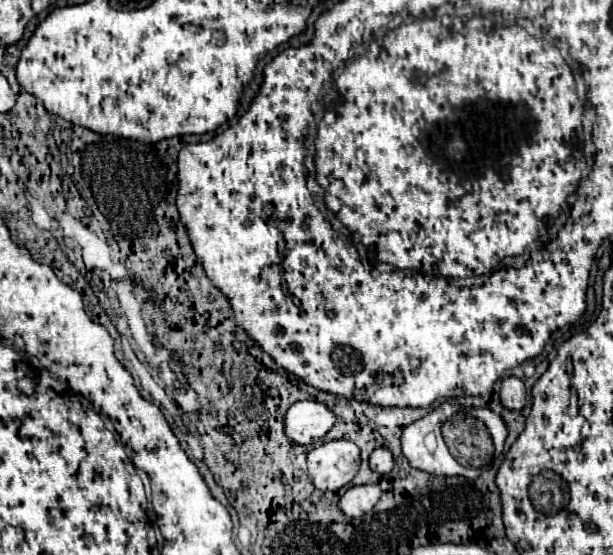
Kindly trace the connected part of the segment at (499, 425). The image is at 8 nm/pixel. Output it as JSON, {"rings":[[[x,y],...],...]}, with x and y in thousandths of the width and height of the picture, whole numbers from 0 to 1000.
{"rings":[[[767,735],[767,742],[770,742],[773,753],[783,753],[793,764],[793,771],[796,771],[803,793],[806,793],[806,811],[809,811],[809,818],[816,818],[819,804],[822,804],[822,793],[829,786],[829,775],[825,775],[819,753],[796,735]]]}

